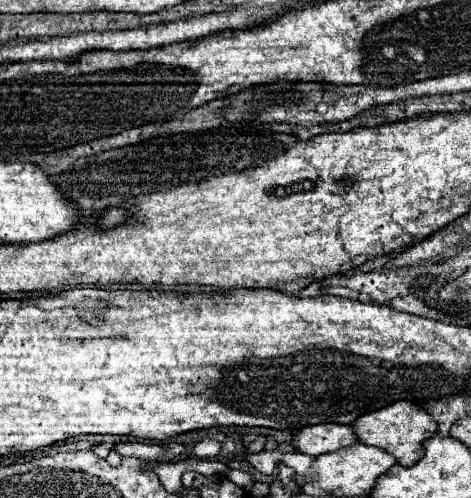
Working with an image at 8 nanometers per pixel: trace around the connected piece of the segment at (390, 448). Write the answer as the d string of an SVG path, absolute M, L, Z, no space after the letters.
M397 401L397 403L389 405L389 407L365 413L351 427L353 427L359 443L373 445L373 447L379 447L379 449L387 451L403 467L411 467L411 465L415 465L419 461L421 451L423 451L421 443L425 439L433 437L435 431L437 431L437 423L431 419L431 415L423 407L419 407L419 405L411 403L411 401Z

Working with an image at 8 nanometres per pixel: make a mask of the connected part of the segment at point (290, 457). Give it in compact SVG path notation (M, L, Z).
M283 453L283 461L287 461L287 465L291 469L295 469L299 481L303 481L305 477L309 477L313 473L311 469L311 463L313 463L313 457L309 455L303 455L303 453Z

